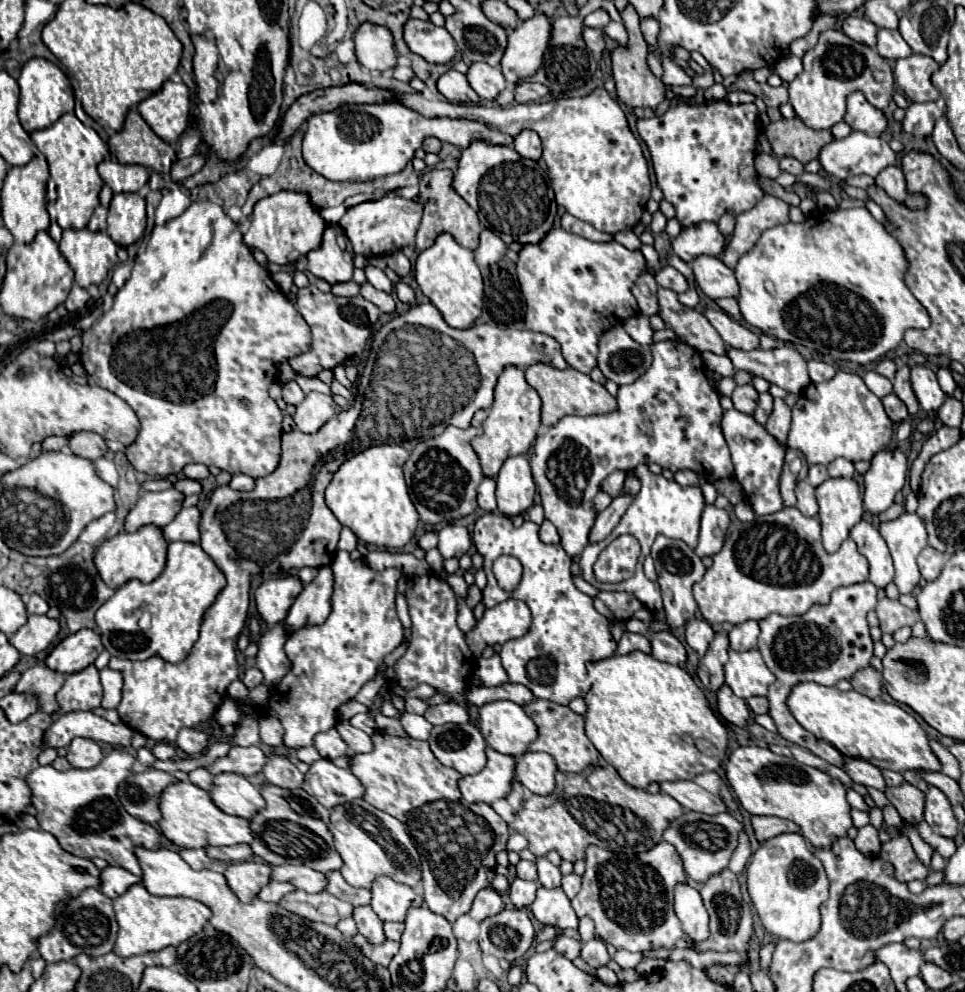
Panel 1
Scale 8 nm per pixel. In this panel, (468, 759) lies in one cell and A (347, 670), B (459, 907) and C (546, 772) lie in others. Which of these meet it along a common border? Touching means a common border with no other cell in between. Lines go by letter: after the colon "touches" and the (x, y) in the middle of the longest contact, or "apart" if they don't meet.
A: apart
B: touches (440, 761)
C: apart

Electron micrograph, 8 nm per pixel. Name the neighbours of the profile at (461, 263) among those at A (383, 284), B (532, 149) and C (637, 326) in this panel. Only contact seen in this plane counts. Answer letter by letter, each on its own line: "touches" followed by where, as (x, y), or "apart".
A: apart
B: apart
C: apart

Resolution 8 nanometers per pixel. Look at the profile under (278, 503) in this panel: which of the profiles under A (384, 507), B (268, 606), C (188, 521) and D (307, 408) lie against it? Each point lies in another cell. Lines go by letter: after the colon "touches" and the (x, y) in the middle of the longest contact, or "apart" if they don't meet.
A: touches (326, 488)
B: touches (279, 576)
C: touches (199, 525)
D: touches (318, 428)

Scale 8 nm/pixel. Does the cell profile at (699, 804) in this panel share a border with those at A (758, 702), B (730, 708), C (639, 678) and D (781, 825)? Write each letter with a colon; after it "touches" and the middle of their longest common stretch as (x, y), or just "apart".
A: apart
B: apart
C: touches (676, 780)
D: apart

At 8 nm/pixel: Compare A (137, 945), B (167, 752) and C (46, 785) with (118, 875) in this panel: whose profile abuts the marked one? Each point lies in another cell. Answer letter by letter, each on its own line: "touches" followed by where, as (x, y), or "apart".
A: touches (127, 889)
B: apart
C: touches (124, 869)

